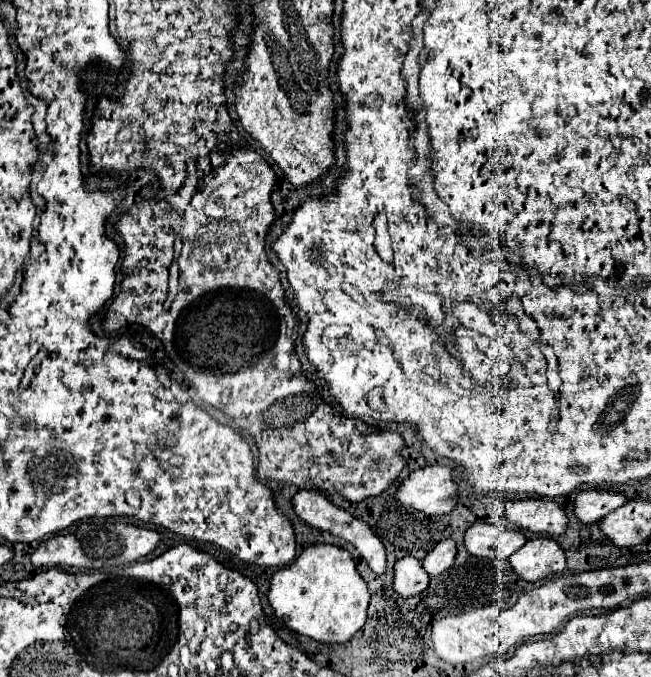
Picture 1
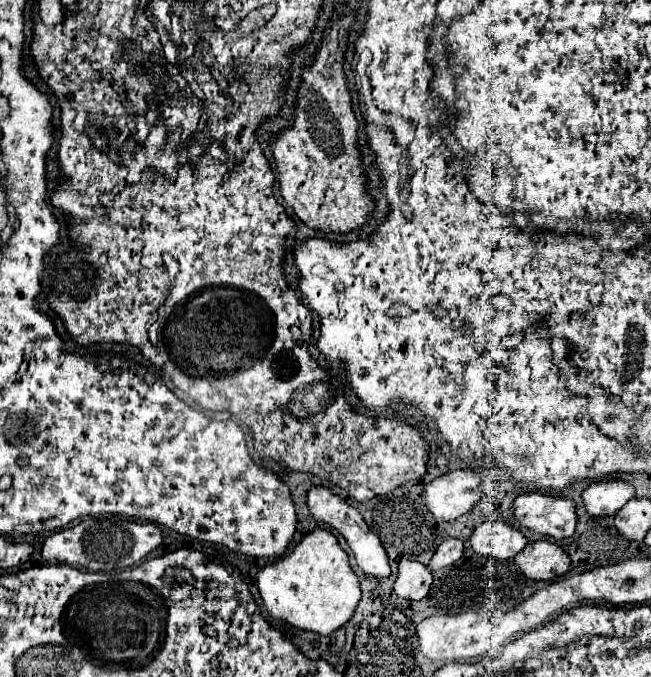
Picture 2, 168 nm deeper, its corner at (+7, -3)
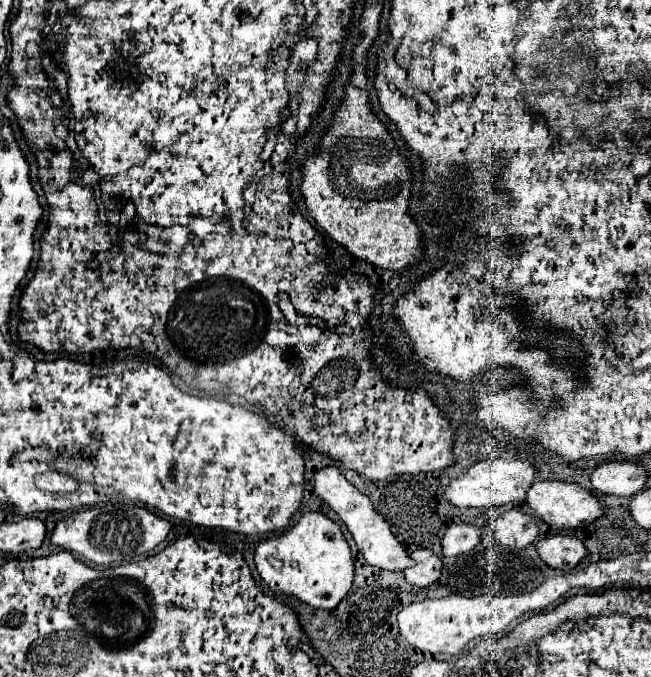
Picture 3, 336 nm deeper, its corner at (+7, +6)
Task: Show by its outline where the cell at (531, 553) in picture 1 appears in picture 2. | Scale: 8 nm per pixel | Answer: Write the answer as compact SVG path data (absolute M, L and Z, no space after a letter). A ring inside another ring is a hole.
M533 541L521 553L515 563L531 579L555 579L569 571L569 555L551 541Z

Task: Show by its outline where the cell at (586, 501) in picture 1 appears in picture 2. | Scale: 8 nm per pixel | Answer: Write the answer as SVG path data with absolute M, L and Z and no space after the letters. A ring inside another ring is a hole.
M601 479L583 491L585 509L591 515L613 515L633 497L633 485L621 479Z

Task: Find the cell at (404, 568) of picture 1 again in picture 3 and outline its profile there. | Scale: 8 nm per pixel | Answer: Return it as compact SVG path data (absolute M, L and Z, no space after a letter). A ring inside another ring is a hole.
M415 550L411 552L411 560L415 560L415 564L403 570L407 584L427 588L441 576L441 560L431 550Z

